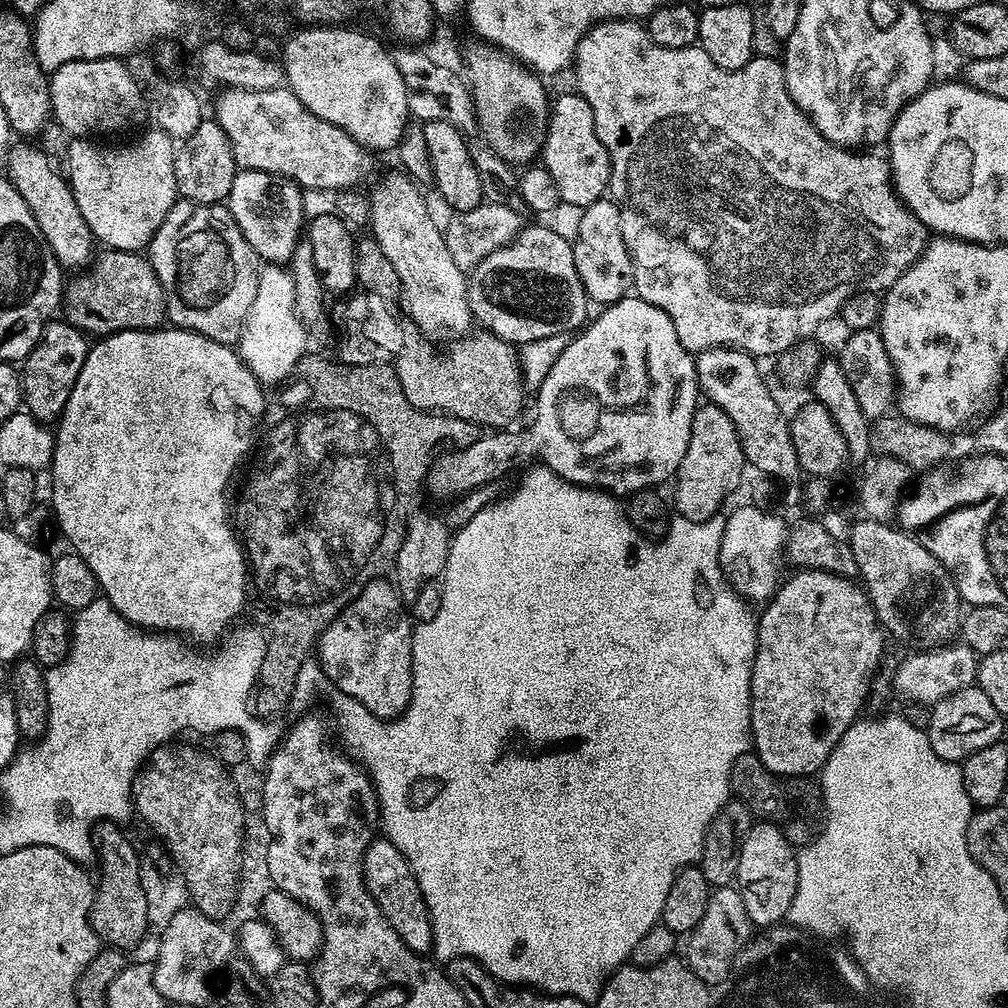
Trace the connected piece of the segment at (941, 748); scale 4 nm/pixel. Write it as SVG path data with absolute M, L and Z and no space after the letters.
M975 686L942 698L931 705L930 711L932 717L926 729L930 746L938 758L953 762L963 762L970 754L997 743L1001 739L1000 731L1006 724L1005 717L994 710L990 698L986 698L986 694L982 694L982 690Z

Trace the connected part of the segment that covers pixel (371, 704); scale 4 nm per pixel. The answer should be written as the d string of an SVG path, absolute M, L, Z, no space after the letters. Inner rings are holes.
M384 578L369 580L317 640L314 656L319 671L328 675L337 693L362 702L380 720L394 720L412 701L413 631L414 621L395 587Z

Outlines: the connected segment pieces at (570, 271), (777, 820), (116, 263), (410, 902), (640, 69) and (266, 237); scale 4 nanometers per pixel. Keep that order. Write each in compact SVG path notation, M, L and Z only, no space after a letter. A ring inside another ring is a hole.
M525 227L515 240L482 258L482 262L478 262L470 274L468 301L473 321L477 325L517 346L529 344L538 338L550 338L550 334L575 333L583 329L589 319L590 301L574 266L572 240L559 236L552 228Z
M755 751L743 752L732 767L732 790L735 799L748 807L753 817L782 830L793 846L808 846L819 836L826 815L822 789L815 779L806 776L783 776L770 770Z
M104 250L92 260L87 267L83 269L73 280L67 281L66 287L62 293L62 316L67 320L69 324L73 324L74 327L80 329L81 332L87 334L92 338L103 338L105 336L113 336L116 332L125 332L126 330L134 330L135 328L150 329L159 328L165 323L166 313L168 310L168 304L164 301L164 287L160 284L159 278L156 276L156 272L152 269L151 259L147 255L140 252L118 252L115 250Z
M387 838L373 839L364 851L364 887L382 910L386 922L402 938L402 942L412 952L428 954L432 952L432 919L424 901L422 890L406 859Z
M603 20L601 24L595 24L589 28L588 33L580 39L580 45L576 51L574 61L574 69L576 68L576 84L579 95L583 96L586 102L590 102L590 110L594 110L594 126L598 138L602 142L602 146L606 146L608 157L612 163L612 173L608 179L608 192L611 199L616 201L620 207L620 221L622 222L622 238L628 247L628 253L632 256L632 262L636 266L636 275L634 277L634 292L640 299L650 302L650 306L658 306L658 310L662 310L674 322L674 334L678 334L678 342L682 342L682 346L687 352L699 354L708 348L722 348L731 346L740 349L743 352L755 358L762 356L779 357L781 352L788 351L794 345L800 343L801 340L811 337L815 328L820 328L828 319L835 317L840 311L840 307L856 292L875 292L883 293L894 282L898 282L898 278L902 278L902 274L907 270L909 264L917 260L924 252L930 239L929 229L925 228L920 219L914 213L908 211L906 205L900 201L896 194L896 189L892 182L892 170L889 161L883 155L880 156L860 156L859 151L846 148L840 148L837 144L832 144L822 133L814 126L814 122L804 113L800 107L794 102L794 98L790 96L790 90L786 86L786 74L784 73L784 65L779 59L771 60L765 56L753 55L750 62L746 62L746 66L742 66L738 70L726 70L722 66L718 66L714 62L714 58L710 58L710 54L706 54L706 50L699 46L690 48L663 48L658 46L650 38L647 27L643 23L634 20Z
M237 171L234 186L230 186L226 207L261 261L281 266L291 261L294 246L298 246L306 228L303 195L305 193L300 185L287 180L285 176L275 176L269 172Z

